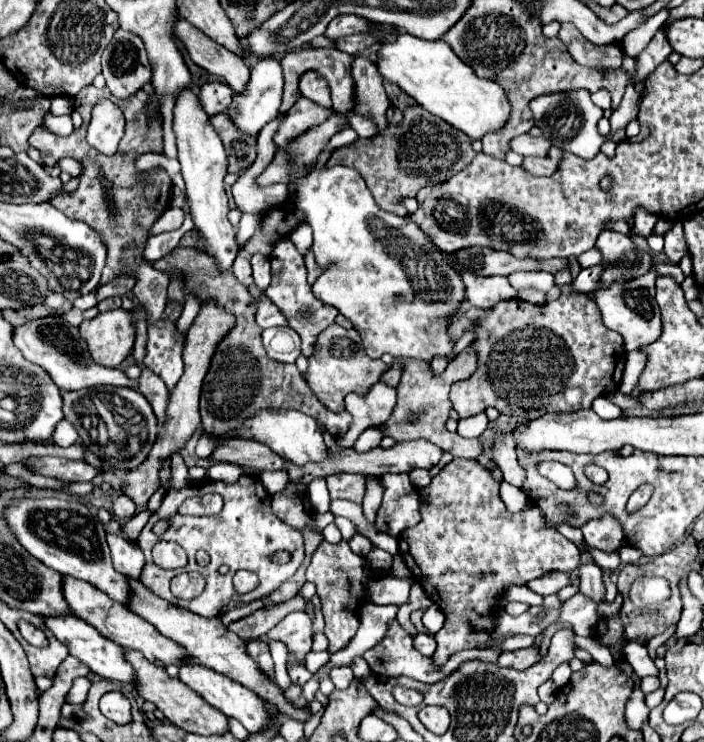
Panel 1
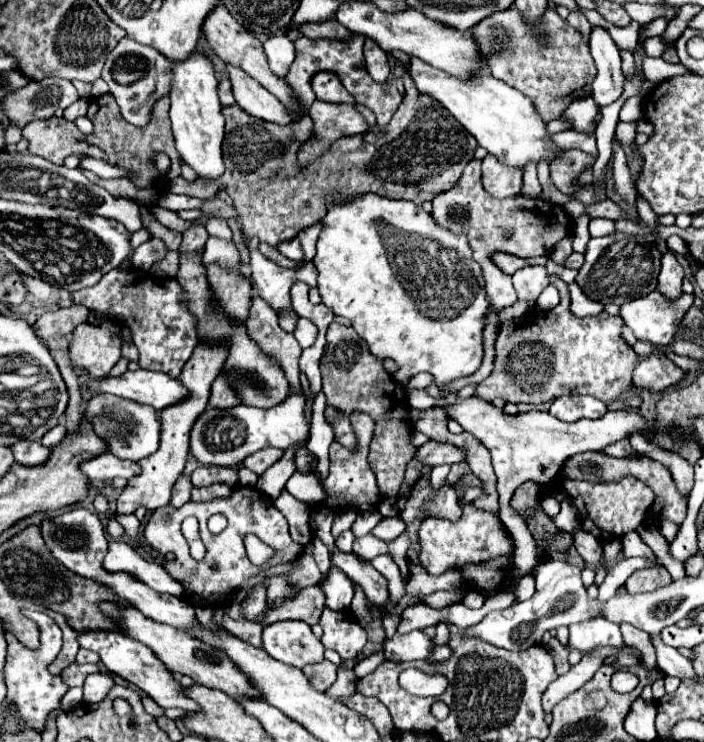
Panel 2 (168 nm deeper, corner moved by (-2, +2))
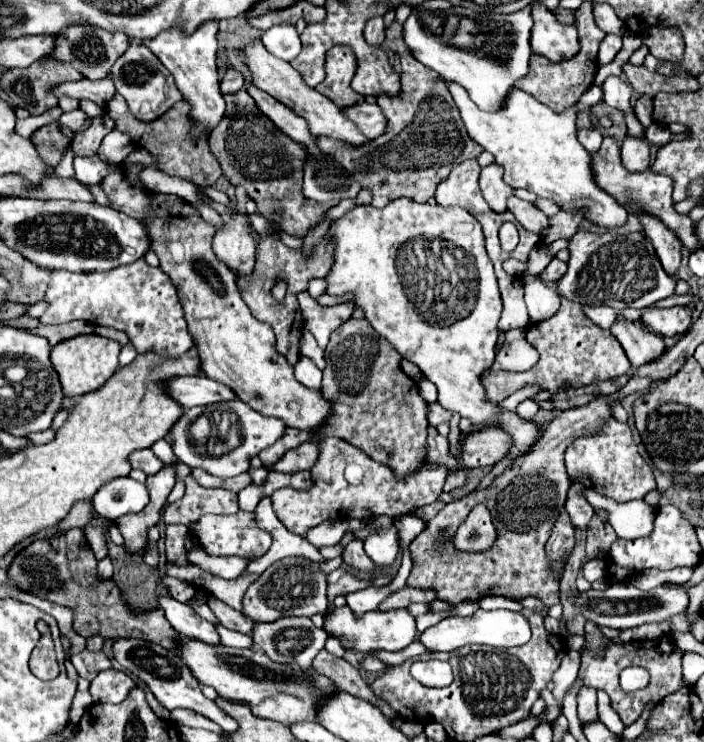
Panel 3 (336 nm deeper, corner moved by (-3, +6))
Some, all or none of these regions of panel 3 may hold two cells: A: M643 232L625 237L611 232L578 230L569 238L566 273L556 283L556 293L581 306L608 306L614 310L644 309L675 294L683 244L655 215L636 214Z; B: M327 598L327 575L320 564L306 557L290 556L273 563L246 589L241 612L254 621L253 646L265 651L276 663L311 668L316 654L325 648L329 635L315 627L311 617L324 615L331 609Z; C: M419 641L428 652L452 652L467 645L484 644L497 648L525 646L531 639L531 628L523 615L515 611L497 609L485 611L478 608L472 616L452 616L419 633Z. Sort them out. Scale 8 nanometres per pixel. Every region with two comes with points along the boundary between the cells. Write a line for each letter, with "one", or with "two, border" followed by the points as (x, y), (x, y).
A: two, border (643, 232), (651, 242), (663, 270), (676, 280)
B: two, border (310, 618), (287, 615), (276, 620), (254, 623)
C: one

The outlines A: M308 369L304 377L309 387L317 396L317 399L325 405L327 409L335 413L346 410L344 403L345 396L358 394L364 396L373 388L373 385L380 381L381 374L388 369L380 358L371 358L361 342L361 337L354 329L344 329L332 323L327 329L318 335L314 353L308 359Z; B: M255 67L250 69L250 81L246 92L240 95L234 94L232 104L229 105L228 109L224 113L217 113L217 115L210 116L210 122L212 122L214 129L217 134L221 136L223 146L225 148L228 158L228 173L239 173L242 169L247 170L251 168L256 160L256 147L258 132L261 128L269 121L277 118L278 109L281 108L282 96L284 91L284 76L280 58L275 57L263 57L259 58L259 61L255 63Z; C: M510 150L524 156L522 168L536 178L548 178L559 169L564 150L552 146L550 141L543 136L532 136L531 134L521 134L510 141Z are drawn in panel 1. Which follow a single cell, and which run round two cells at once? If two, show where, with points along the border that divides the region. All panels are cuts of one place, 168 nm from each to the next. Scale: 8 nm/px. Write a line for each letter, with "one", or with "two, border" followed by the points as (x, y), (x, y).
A: one
B: two, border (226, 112), (230, 120), (240, 130), (257, 134)
C: two, border (552, 146), (544, 156), (524, 156)

